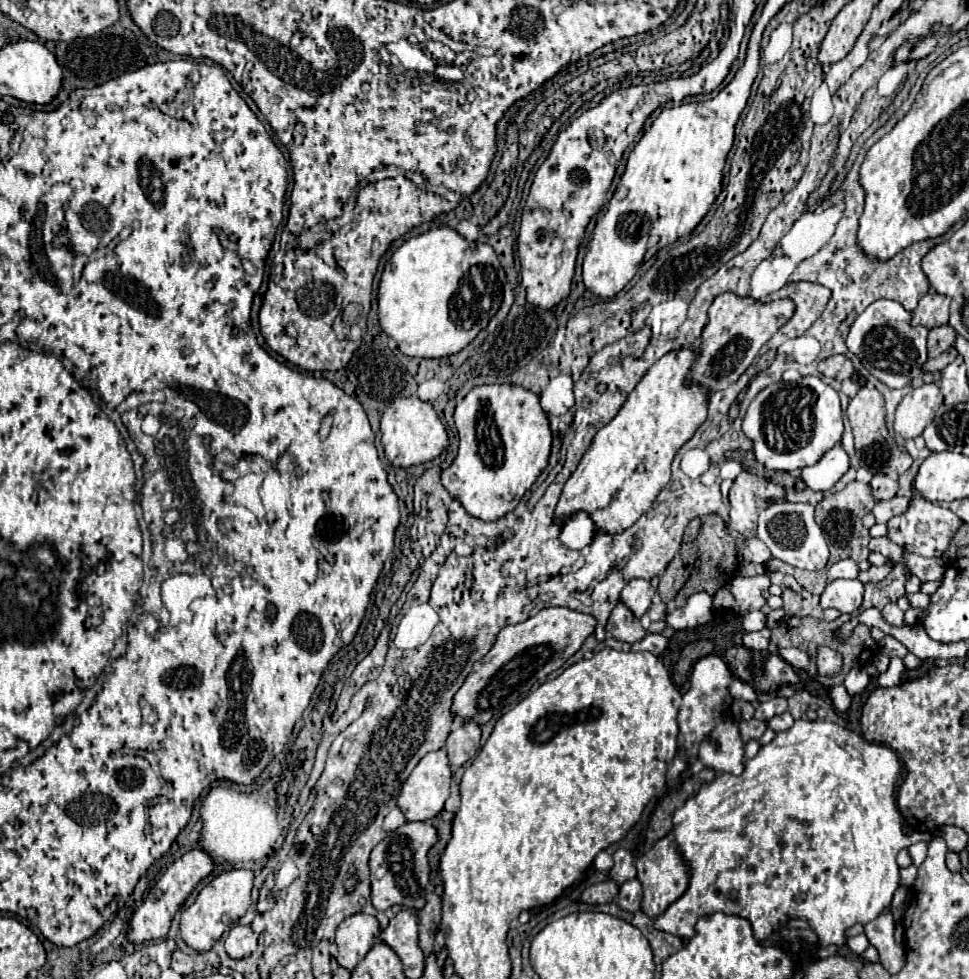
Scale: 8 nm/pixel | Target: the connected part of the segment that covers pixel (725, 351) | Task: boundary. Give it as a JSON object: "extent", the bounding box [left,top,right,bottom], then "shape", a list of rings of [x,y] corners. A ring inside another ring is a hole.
{"extent":[688,293,794,395],"shape":[[[722,293],[716,297],[708,309],[708,325],[702,331],[702,339],[696,349],[698,357],[690,369],[688,383],[702,387],[706,395],[724,391],[736,383],[738,377],[750,367],[762,345],[770,341],[770,337],[792,317],[792,313],[794,303],[790,299],[758,303],[750,297],[742,299],[734,293]]]}

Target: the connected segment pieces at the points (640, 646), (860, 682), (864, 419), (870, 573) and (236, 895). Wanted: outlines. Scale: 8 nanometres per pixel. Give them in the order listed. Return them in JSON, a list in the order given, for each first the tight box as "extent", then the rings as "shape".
[{"extent":[632,633,668,655],"shape":[[[664,633],[658,635],[646,635],[644,639],[636,641],[632,645],[632,651],[650,651],[654,655],[660,655],[668,647],[668,637]]]},{"extent":[844,667,870,695],"shape":[[[854,667],[854,669],[850,669],[850,673],[846,675],[844,687],[848,689],[850,695],[856,695],[856,693],[860,693],[860,691],[868,685],[868,681],[870,681],[868,673],[866,673],[864,669],[860,669],[860,667]]]},{"extent":[848,385,912,475],"shape":[[[866,385],[858,391],[858,395],[850,401],[848,405],[848,419],[854,431],[854,443],[856,443],[856,453],[872,473],[886,473],[886,475],[902,475],[910,469],[912,457],[910,453],[900,447],[894,437],[886,429],[886,409],[884,409],[884,397],[874,385]]]},{"extent":[860,561,892,583],"shape":[[[888,561],[888,563],[884,563],[882,567],[870,567],[868,571],[862,571],[860,573],[860,581],[862,583],[868,583],[868,581],[872,581],[872,583],[878,583],[878,581],[882,581],[884,577],[888,577],[888,573],[892,571],[892,565],[890,565],[892,561]]]},{"extent":[180,869,254,951],"shape":[[[232,869],[216,875],[196,897],[196,901],[182,911],[180,917],[180,937],[184,943],[196,951],[208,951],[222,937],[226,929],[238,923],[238,919],[250,907],[250,891],[252,891],[254,873],[248,869]]]}]

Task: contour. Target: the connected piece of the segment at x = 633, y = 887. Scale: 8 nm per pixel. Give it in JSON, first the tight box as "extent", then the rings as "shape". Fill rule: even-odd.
{"extent":[618,879,642,911],"shape":[[[638,879],[626,881],[620,887],[620,893],[618,893],[618,905],[624,911],[638,911],[640,909],[640,903],[642,903],[642,887],[640,887],[640,881]]]}

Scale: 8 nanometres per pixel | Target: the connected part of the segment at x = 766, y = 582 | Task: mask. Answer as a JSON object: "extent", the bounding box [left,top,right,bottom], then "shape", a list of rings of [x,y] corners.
{"extent":[726,573,770,613],"shape":[[[766,573],[756,577],[736,577],[726,587],[732,591],[740,611],[746,613],[746,611],[762,609],[762,605],[766,603],[766,599],[762,597],[762,591],[770,587],[770,579]]]}

